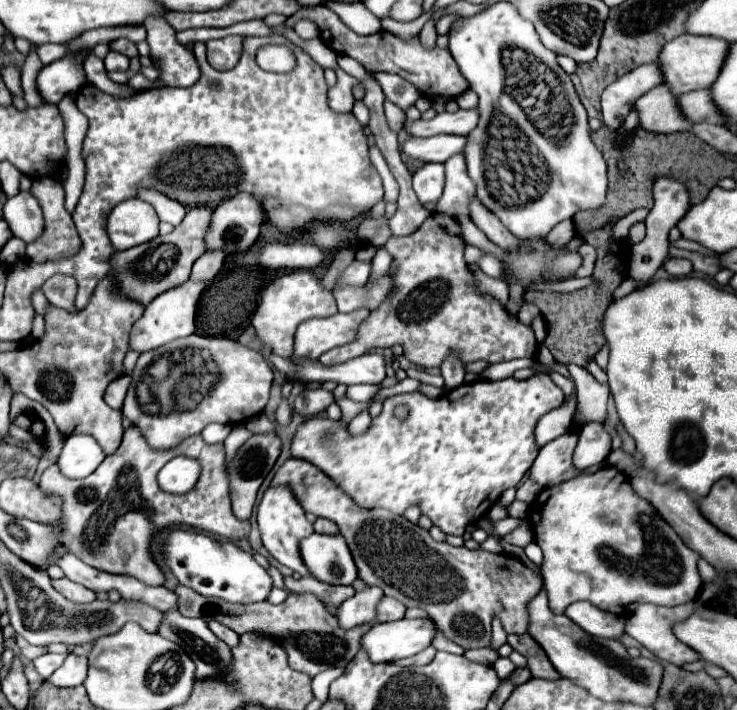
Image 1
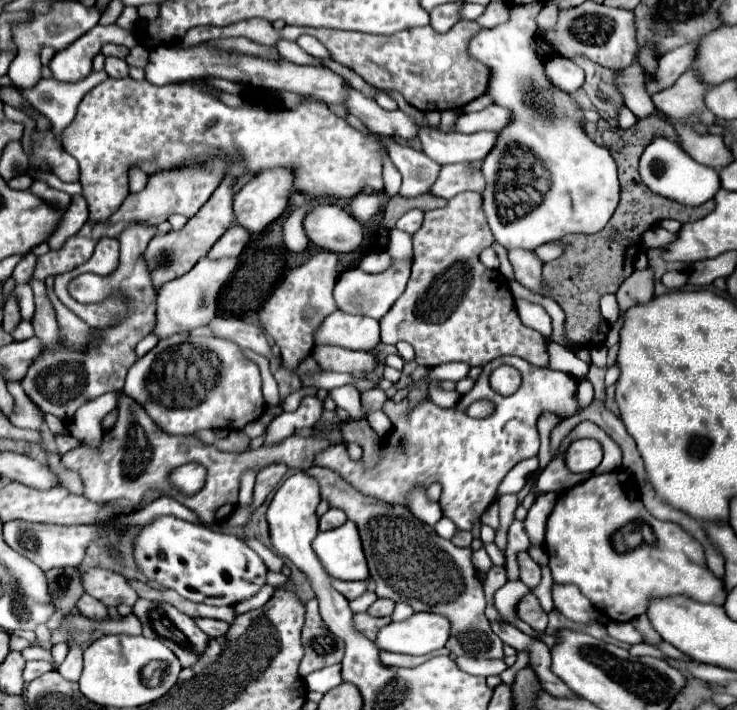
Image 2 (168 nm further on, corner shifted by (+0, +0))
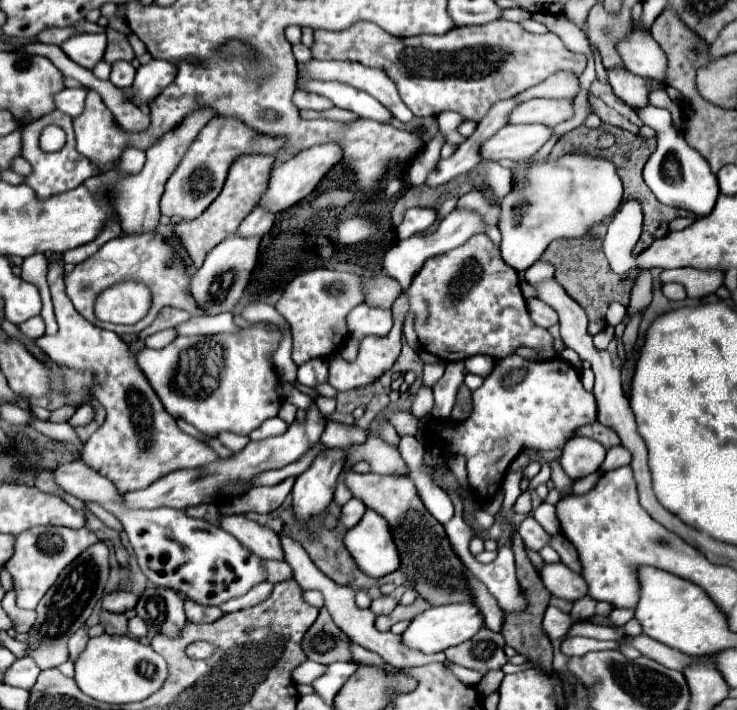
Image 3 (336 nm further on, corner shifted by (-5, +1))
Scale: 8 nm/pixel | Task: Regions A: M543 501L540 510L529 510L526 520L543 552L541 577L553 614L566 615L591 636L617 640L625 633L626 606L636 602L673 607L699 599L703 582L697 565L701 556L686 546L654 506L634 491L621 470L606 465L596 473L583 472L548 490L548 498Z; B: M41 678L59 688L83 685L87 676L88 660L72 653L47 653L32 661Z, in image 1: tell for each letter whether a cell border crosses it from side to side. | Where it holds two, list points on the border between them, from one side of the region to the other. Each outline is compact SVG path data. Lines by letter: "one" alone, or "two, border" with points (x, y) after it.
A: two, border (565, 614), (565, 609), (572, 602), (578, 600), (587, 600), (606, 611), (624, 614)
B: two, border (67, 653), (62, 663), (46, 678)

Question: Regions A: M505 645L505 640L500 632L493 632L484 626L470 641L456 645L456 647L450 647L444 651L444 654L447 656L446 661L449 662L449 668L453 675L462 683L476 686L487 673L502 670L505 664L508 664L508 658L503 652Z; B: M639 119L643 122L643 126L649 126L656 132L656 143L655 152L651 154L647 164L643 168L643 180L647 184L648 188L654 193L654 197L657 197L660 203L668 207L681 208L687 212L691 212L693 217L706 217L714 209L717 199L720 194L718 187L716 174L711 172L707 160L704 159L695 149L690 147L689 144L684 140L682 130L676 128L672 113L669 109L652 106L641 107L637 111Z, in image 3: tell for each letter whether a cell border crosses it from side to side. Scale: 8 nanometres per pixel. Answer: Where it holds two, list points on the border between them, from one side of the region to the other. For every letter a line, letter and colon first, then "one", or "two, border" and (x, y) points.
A: two, border (450, 664), (455, 662), (464, 667), (477, 670), (483, 675)
B: one

